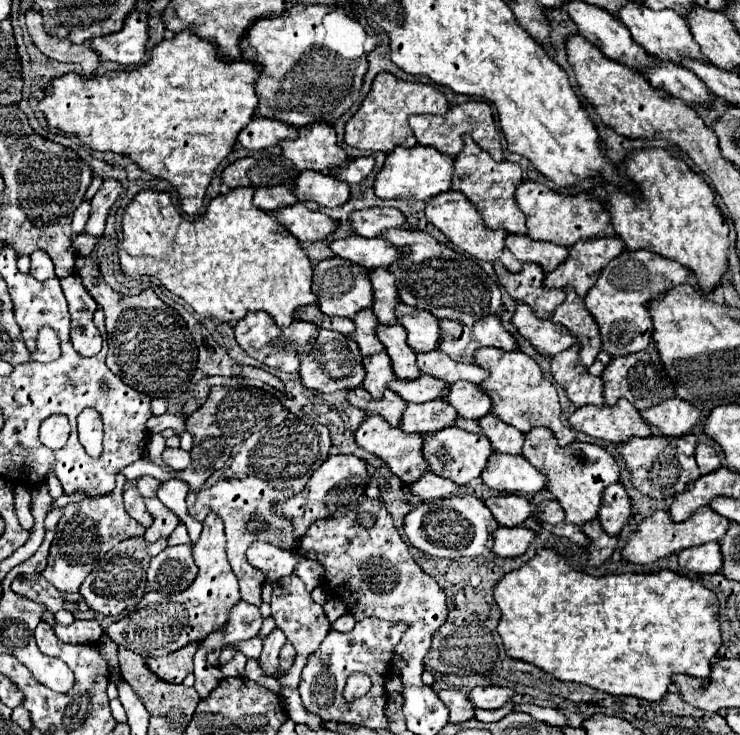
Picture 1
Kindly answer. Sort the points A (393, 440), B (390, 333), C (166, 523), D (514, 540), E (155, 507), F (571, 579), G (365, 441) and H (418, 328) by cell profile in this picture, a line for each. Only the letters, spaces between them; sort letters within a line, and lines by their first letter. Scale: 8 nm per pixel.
A G
B
C E
D
F
H

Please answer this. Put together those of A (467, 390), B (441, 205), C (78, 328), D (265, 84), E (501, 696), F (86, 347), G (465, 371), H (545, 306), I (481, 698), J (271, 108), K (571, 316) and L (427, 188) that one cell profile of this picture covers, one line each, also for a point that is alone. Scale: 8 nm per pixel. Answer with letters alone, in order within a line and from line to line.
A
B
C F
D J
E I
G
H
K
L

